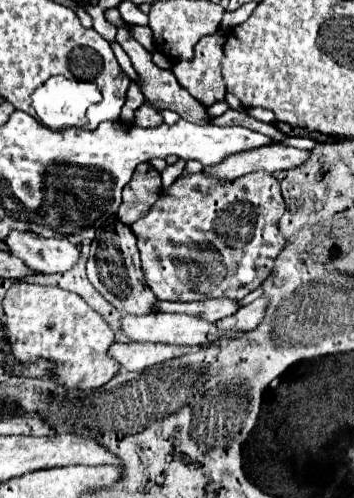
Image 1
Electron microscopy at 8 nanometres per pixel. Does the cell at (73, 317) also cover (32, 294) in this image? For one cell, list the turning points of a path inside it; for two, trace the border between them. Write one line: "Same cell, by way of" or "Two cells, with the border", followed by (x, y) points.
Same cell, by way of (61, 301)

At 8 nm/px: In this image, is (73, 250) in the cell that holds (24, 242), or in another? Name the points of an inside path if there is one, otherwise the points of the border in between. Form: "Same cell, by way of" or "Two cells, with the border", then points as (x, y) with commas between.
Same cell, by way of (46, 247), (62, 258)

